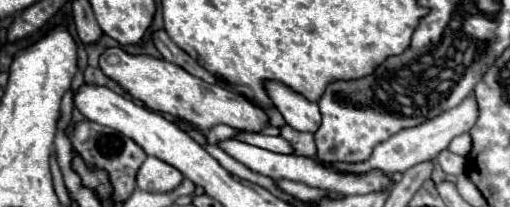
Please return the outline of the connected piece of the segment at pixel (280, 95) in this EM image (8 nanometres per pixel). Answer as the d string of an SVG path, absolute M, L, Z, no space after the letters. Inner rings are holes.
M267 80L265 82L265 92L269 94L273 106L281 112L285 122L299 130L299 132L315 132L317 126L321 124L321 114L319 106L305 96L297 94L289 86L277 80Z

